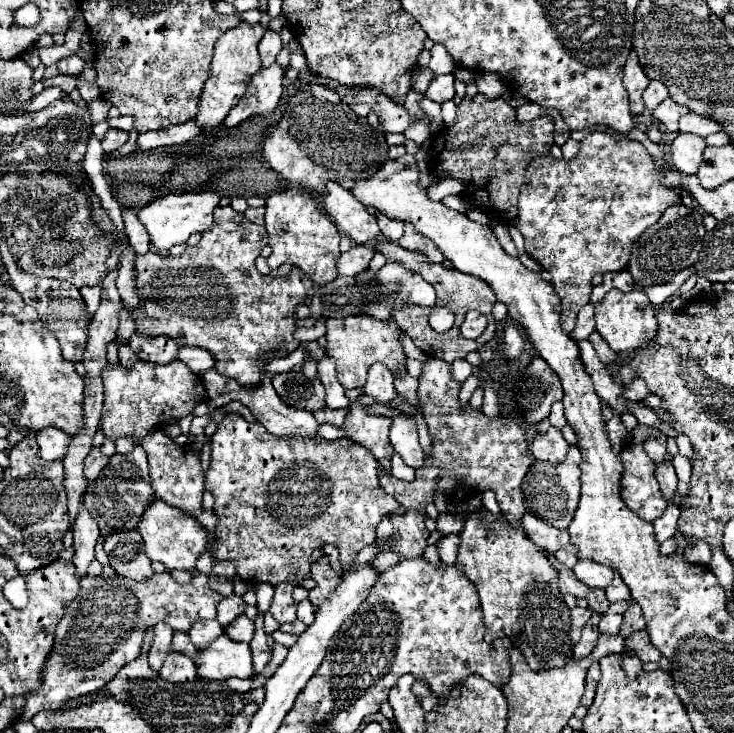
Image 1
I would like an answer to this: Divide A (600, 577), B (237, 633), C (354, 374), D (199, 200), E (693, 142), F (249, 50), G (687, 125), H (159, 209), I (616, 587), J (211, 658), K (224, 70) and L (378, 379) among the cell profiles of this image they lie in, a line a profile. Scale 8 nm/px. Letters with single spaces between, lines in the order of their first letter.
A
B
C
D H
E
F K
G
I
J
L

